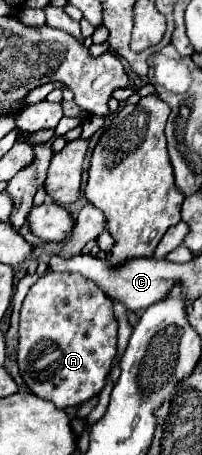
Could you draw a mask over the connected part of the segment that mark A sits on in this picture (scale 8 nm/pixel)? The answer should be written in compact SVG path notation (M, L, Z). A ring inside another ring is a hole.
M70 272L44 274L38 278L36 284L32 284L20 310L20 342L16 360L24 384L36 396L50 400L58 408L68 408L68 406L80 406L82 402L96 396L102 390L106 376L110 372L110 364L116 356L116 342L118 342L118 322L114 318L112 306L114 306L112 300L82 274L70 274Z

